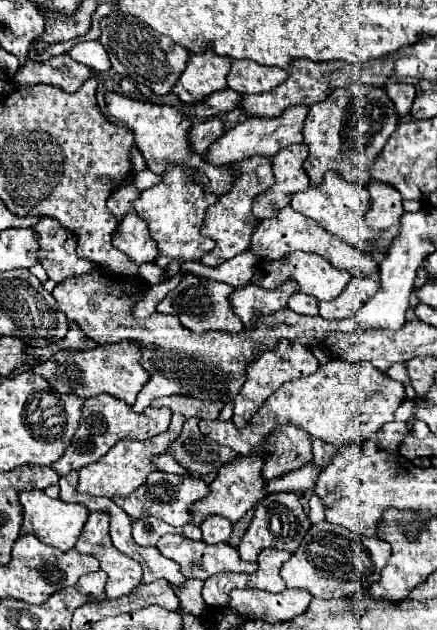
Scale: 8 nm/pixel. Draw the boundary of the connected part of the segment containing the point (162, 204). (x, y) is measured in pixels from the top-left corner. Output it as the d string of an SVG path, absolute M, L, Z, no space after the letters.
M169 166L165 176L161 178L159 184L155 184L153 188L147 188L141 192L141 196L135 200L135 212L149 224L151 236L157 242L159 254L155 258L155 264L165 268L173 258L185 258L187 262L197 262L201 258L201 254L209 252L214 248L214 241L203 238L200 234L202 226L199 219L204 218L204 214L211 204L217 202L215 194L203 192L201 184L197 180L189 178L191 172L187 172L187 168L177 168L177 166Z

